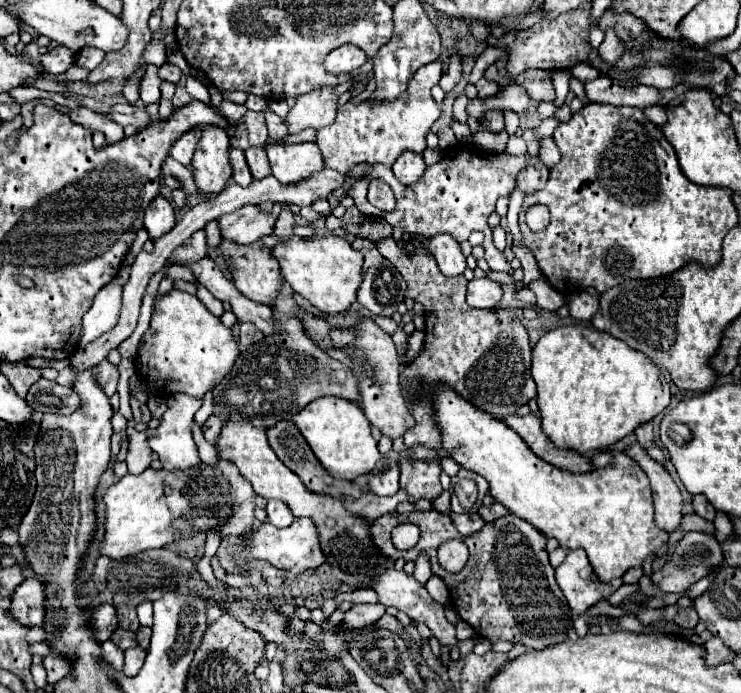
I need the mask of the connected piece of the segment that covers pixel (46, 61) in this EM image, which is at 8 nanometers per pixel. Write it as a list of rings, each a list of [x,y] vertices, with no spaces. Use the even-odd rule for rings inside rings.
[[[55,46],[55,52],[47,52],[41,56],[41,68],[45,74],[63,74],[71,64],[73,64],[73,54],[67,52],[67,48],[57,48]]]

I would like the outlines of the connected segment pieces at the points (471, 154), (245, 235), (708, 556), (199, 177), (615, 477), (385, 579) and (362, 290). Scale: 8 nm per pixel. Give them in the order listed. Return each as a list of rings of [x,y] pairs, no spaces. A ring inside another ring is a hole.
[[[455,144],[453,148],[445,150],[443,158],[427,166],[423,180],[419,184],[413,184],[411,188],[403,188],[403,184],[395,182],[395,176],[389,168],[379,168],[379,164],[373,166],[373,170],[359,178],[353,188],[349,190],[349,196],[353,196],[355,206],[371,218],[383,218],[391,226],[401,228],[407,234],[415,234],[421,238],[433,238],[437,234],[449,234],[457,242],[467,240],[467,232],[483,232],[483,248],[485,248],[485,260],[491,270],[503,270],[509,276],[515,276],[515,270],[509,266],[505,260],[503,252],[499,252],[493,246],[491,240],[491,228],[487,226],[487,216],[495,210],[495,202],[501,196],[509,196],[515,190],[515,178],[517,174],[525,168],[527,158],[523,156],[507,156],[505,152],[501,154],[489,154],[473,144]],[[373,180],[383,180],[391,186],[395,198],[397,198],[397,208],[395,212],[381,212],[373,204],[367,202],[367,188]]]
[[[281,204],[273,206],[273,212],[259,212],[257,206],[245,206],[235,212],[223,214],[219,222],[221,236],[231,242],[247,242],[253,244],[261,236],[267,236],[273,232],[275,220],[279,216]]]
[[[689,532],[675,548],[673,558],[663,568],[655,570],[651,580],[663,592],[683,592],[693,582],[709,576],[723,564],[719,542],[701,532]]]
[[[205,126],[193,154],[193,178],[203,194],[219,194],[231,178],[229,136],[225,128]]]
[[[437,388],[435,416],[443,432],[443,446],[451,452],[451,458],[461,468],[481,474],[489,482],[489,494],[511,514],[531,522],[535,528],[539,528],[541,534],[545,534],[547,538],[555,538],[565,550],[583,548],[599,580],[609,582],[613,578],[621,578],[629,568],[641,568],[649,554],[663,552],[669,536],[661,532],[661,528],[657,528],[653,522],[653,500],[649,480],[639,468],[639,464],[625,452],[613,452],[613,460],[605,468],[597,468],[587,474],[571,474],[553,468],[547,462],[541,462],[527,448],[519,434],[507,428],[501,420],[479,412],[475,406],[465,402],[449,388]]]
[[[387,570],[383,572],[383,576],[379,576],[379,584],[375,584],[373,588],[377,594],[379,594],[379,602],[383,606],[393,606],[401,612],[405,612],[413,622],[421,622],[421,624],[427,624],[429,630],[433,632],[433,636],[441,642],[441,644],[447,644],[447,646],[453,646],[457,642],[455,638],[455,626],[445,618],[445,606],[435,602],[429,592],[425,590],[425,586],[421,582],[417,582],[413,576],[405,574],[403,570]]]
[[[355,238],[353,250],[363,252],[363,282],[357,290],[357,304],[377,316],[391,318],[397,306],[405,300],[407,284],[397,268],[379,254],[377,244],[365,238]]]

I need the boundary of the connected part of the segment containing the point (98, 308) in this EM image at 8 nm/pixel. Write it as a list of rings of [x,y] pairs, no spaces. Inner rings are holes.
[[[117,278],[99,290],[99,294],[93,300],[93,306],[83,316],[81,338],[79,338],[81,348],[103,336],[117,324],[121,308],[121,290],[123,286],[119,284]]]

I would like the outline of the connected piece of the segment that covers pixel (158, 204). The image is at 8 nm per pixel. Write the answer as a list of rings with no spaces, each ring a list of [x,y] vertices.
[[[157,196],[147,208],[145,208],[145,230],[149,232],[151,240],[161,238],[175,226],[175,212],[171,202],[167,202],[163,196]]]

